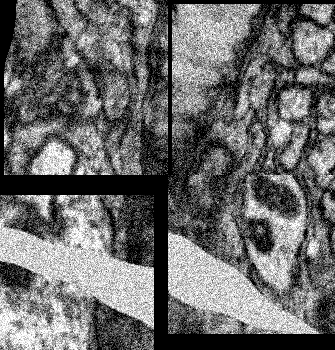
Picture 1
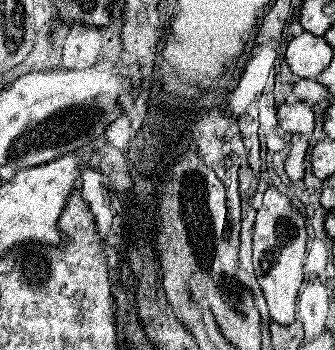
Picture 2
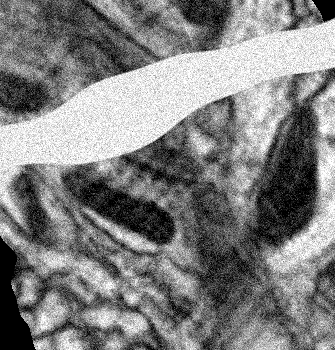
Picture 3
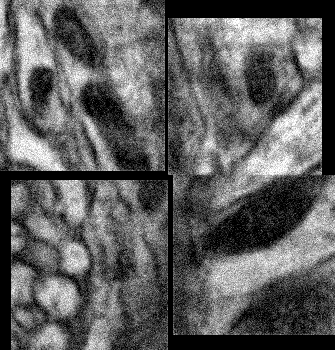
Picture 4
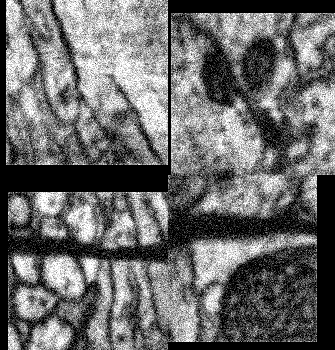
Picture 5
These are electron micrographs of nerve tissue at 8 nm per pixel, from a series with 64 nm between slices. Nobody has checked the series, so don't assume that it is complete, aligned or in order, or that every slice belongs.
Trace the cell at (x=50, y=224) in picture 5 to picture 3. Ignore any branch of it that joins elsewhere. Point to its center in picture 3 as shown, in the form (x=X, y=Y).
(x=76, y=285)

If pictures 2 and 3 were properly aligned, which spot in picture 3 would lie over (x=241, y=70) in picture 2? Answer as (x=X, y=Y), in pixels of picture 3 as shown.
(x=203, y=346)

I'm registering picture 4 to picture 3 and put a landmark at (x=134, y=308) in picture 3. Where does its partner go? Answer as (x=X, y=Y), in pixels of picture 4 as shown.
(x=86, y=243)

